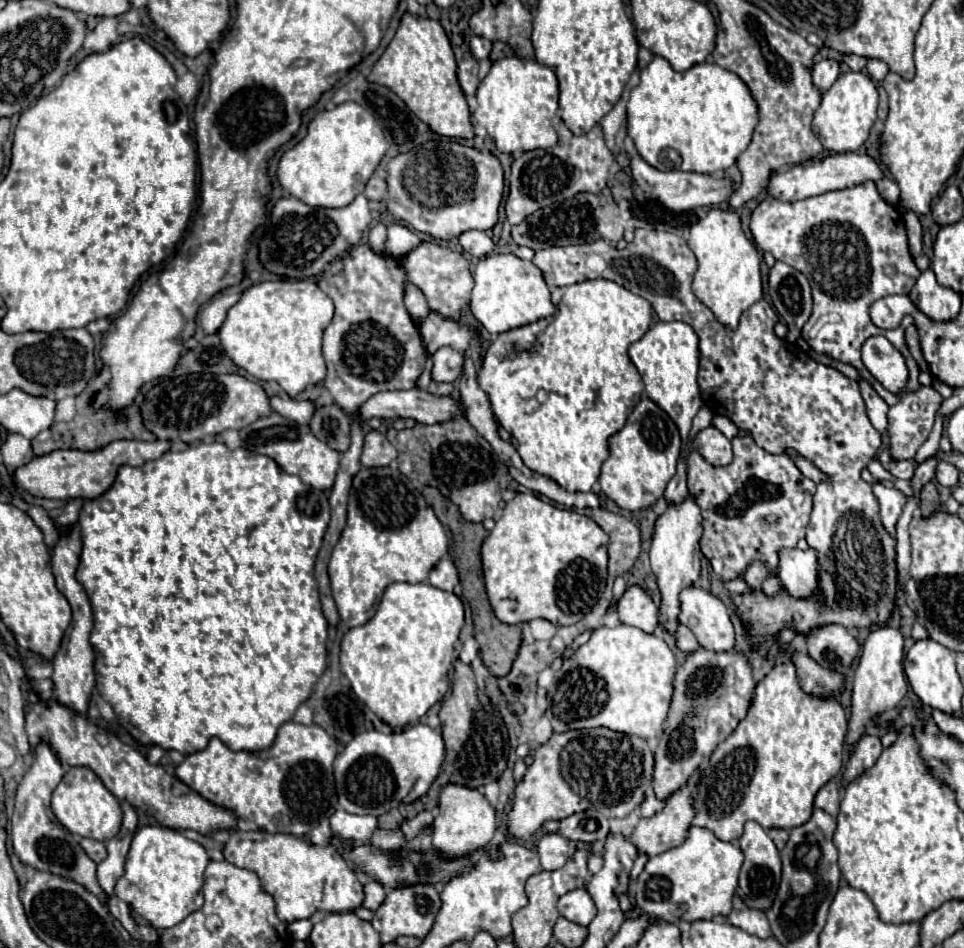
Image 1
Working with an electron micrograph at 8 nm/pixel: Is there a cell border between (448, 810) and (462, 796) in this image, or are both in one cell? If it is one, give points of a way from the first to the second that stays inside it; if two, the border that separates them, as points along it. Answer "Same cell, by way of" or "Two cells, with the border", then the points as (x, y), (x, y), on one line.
Same cell, by way of (456, 802)

